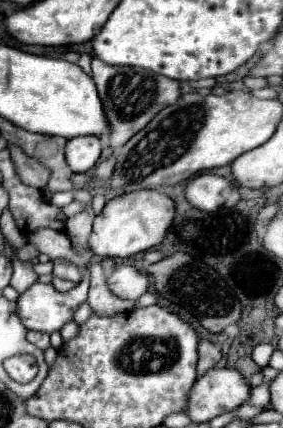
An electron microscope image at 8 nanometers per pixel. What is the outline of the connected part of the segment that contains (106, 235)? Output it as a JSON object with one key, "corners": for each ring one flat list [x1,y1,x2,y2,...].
{"corners":[[133,191,111,199,101,215,95,217,89,249,99,257,131,257,141,251,157,247,173,225,175,203,161,191]]}

